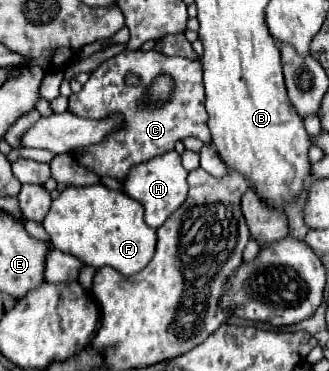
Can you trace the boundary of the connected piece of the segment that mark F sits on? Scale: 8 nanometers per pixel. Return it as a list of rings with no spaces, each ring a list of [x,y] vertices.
[[[103,184],[65,188],[65,192],[61,192],[59,198],[53,200],[53,204],[43,220],[43,228],[47,230],[53,248],[57,248],[65,254],[77,256],[85,266],[93,266],[95,270],[103,268],[103,266],[111,266],[117,272],[121,272],[123,276],[135,276],[149,264],[149,260],[155,254],[155,230],[145,224],[143,206],[137,200],[129,198],[127,194],[109,190]]]

